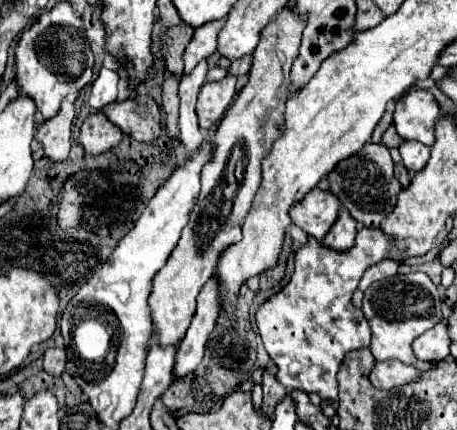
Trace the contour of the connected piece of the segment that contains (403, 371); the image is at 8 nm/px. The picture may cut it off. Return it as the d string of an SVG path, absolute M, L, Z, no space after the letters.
M397 359L383 362L383 367L374 367L369 380L378 389L392 389L398 385L414 383L420 379L420 371L412 365L406 365Z

